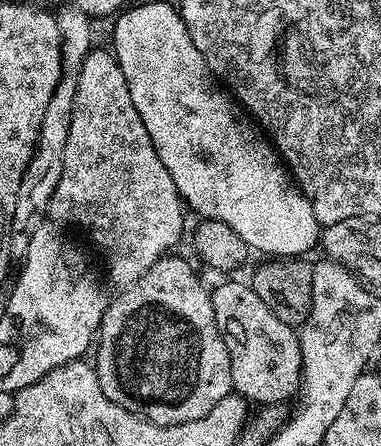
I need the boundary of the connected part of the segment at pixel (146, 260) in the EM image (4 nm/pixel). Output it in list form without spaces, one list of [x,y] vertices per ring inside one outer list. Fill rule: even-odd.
[[[91,48],[78,76],[76,103],[72,107],[72,127],[68,127],[68,143],[64,147],[64,171],[60,175],[60,183],[56,183],[56,191],[50,200],[49,216],[63,226],[75,225],[76,228],[83,229],[90,236],[91,243],[102,248],[102,257],[106,260],[105,276],[108,281],[110,276],[112,284],[125,287],[136,284],[146,274],[148,267],[155,265],[161,257],[167,256],[173,250],[170,248],[182,237],[182,209],[184,210],[184,202],[176,191],[176,183],[172,183],[172,175],[168,175],[168,167],[160,163],[160,155],[156,155],[156,147],[152,147],[152,139],[148,139],[148,131],[140,119],[140,111],[136,111],[136,103],[132,103],[132,95],[128,95],[128,83],[124,79],[124,71],[120,71],[120,63],[109,48]]]

